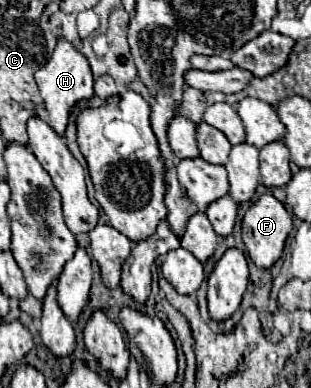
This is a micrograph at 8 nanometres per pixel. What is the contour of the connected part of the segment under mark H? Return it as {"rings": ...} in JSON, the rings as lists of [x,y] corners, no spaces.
{"rings":[[[59,37],[51,59],[35,73],[35,81],[37,81],[41,97],[45,101],[45,109],[47,109],[47,115],[49,115],[49,125],[59,135],[63,135],[63,131],[67,127],[67,117],[69,117],[71,107],[81,99],[93,97],[93,75],[91,75],[91,67],[89,67],[87,57],[81,51],[77,51],[67,39]]]}

